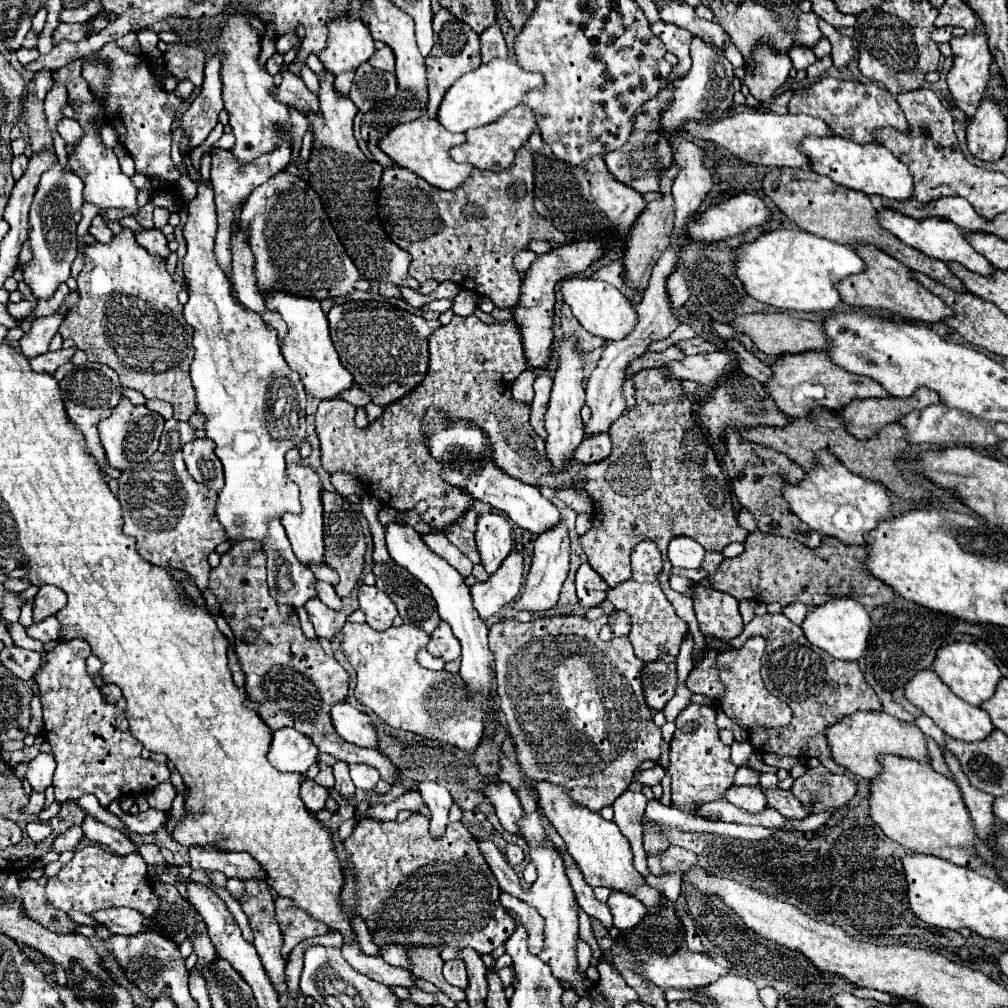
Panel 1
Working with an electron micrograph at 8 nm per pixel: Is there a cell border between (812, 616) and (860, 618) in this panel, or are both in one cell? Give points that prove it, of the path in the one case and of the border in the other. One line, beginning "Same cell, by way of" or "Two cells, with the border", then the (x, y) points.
Same cell, by way of (836, 626)

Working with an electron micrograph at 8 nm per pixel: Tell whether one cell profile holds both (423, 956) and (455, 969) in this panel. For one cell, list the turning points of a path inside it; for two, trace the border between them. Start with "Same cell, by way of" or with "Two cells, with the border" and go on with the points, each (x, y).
Two cells, with the border (444, 962), (442, 974), (445, 981), (459, 989), (465, 990)

